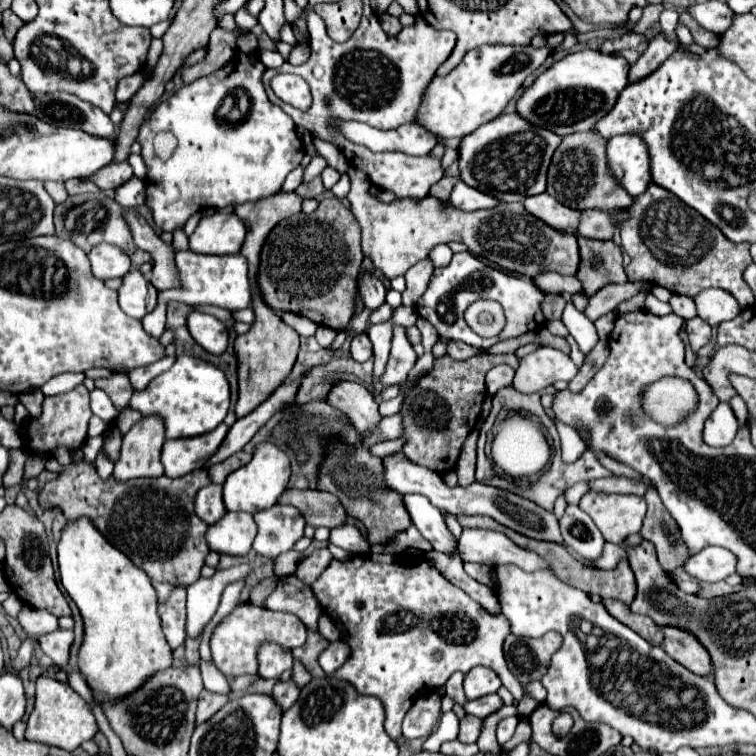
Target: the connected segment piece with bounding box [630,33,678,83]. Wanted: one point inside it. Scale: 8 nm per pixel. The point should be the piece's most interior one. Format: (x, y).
(659, 49)

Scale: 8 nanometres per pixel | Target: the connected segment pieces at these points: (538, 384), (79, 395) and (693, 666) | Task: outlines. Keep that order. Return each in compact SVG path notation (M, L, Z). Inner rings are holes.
M540 347L520 359L512 387L520 393L536 393L558 379L570 381L578 373L574 361L558 349Z
M84 385L62 393L62 395L54 395L54 397L46 397L44 399L44 411L42 417L36 421L28 421L22 425L22 437L24 437L24 445L28 447L30 453L48 453L52 455L52 451L56 447L68 447L70 451L80 449L80 445L86 439L86 429L88 429L88 421L92 417L90 411L90 397L88 397L88 389Z
M660 627L660 629L664 633L664 641L660 647L674 661L678 661L680 665L684 665L688 671L696 675L710 673L710 655L696 635L678 627Z

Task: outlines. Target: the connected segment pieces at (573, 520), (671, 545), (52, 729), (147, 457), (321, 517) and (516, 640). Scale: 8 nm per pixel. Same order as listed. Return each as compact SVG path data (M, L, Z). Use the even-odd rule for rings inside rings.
M568 505L564 517L560 519L560 529L566 547L576 557L584 561L600 557L600 551L604 547L604 537L594 525L594 521L578 505Z
M650 489L644 495L644 499L648 503L648 511L646 511L640 535L654 543L654 547L658 551L660 565L672 573L674 569L682 567L688 561L690 553L680 539L680 531L678 531L676 521L666 511L658 493L654 489Z
M44 675L36 679L36 703L26 725L26 739L56 745L66 751L74 751L76 747L80 747L80 743L92 739L98 731L92 707L68 683L60 683Z
M158 415L142 417L138 423L132 425L132 429L122 437L122 449L120 457L114 463L114 477L120 481L136 479L136 477L160 477L164 473L164 467L160 463L160 449L164 445L164 421Z
M286 489L280 495L278 503L296 507L304 515L306 523L312 527L342 527L348 517L344 507L332 493L318 489Z
M550 631L538 639L524 639L510 633L504 641L504 655L510 671L520 679L520 683L526 683L546 675L548 663L560 645L562 635L556 631Z

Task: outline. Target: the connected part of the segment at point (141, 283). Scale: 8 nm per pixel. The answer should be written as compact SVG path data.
M132 269L122 279L122 287L118 289L118 301L126 315L134 319L142 319L148 313L148 281L138 269Z

